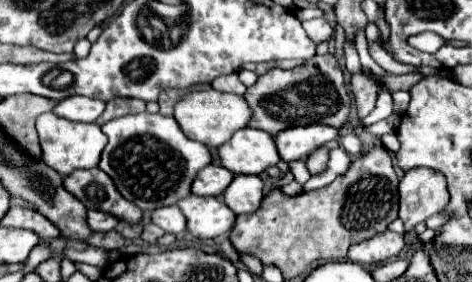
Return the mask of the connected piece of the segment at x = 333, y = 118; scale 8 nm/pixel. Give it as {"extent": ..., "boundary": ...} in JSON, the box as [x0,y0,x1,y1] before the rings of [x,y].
{"extent":[244,54,350,136],"boundary":[[[332,54],[314,56],[310,62],[292,70],[274,68],[262,74],[258,82],[246,90],[244,100],[252,110],[248,126],[264,130],[272,136],[290,126],[306,126],[316,122],[340,128],[350,112],[350,96],[344,84],[344,74]]]}

